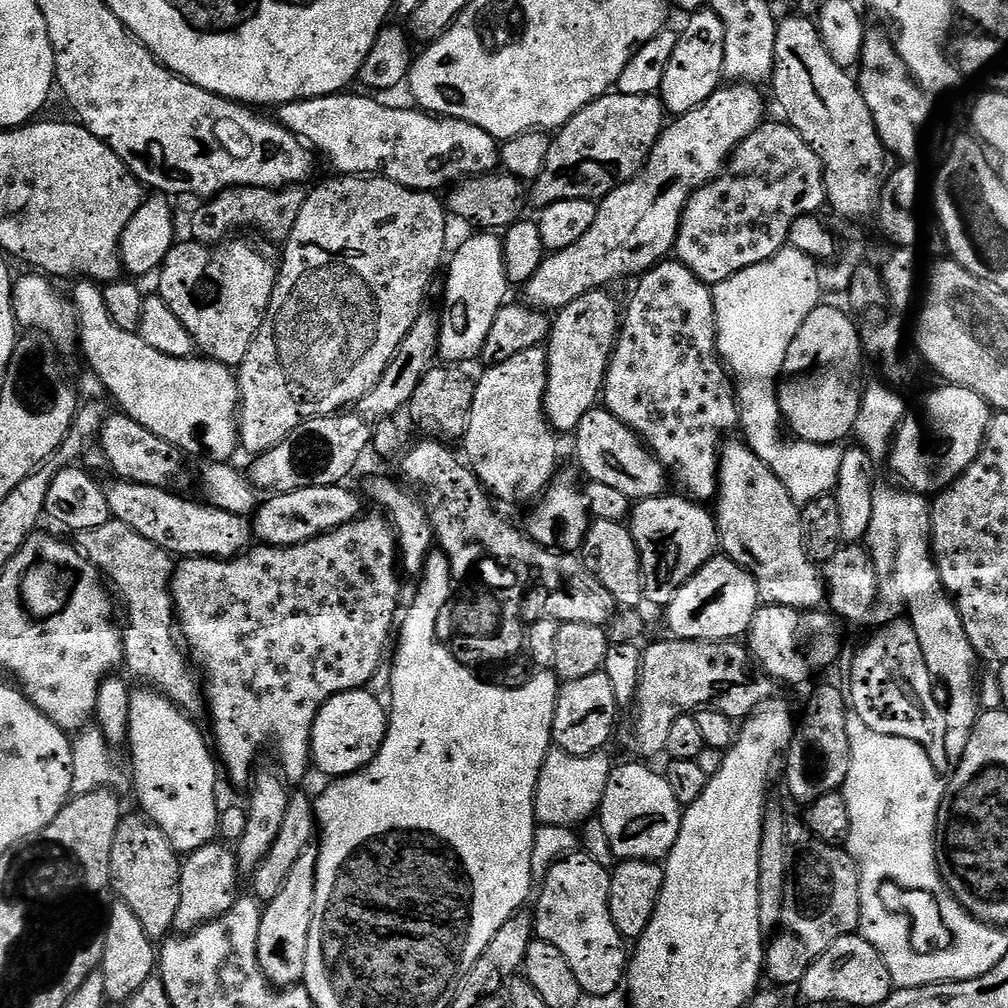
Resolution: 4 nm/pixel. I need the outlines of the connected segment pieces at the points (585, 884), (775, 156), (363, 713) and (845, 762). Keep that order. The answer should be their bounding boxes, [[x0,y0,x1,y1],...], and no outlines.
[[535,850,630,997],[675,122,825,286],[311,688,389,778],[784,684,850,806]]

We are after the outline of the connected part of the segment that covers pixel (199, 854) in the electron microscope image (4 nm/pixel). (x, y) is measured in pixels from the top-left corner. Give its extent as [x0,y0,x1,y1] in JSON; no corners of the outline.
[174,842,238,934]

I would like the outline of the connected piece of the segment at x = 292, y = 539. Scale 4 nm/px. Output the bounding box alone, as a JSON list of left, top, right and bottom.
[251,486,361,548]

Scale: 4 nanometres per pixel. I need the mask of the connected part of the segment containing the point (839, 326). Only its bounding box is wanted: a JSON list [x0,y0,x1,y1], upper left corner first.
[778,302,862,446]

